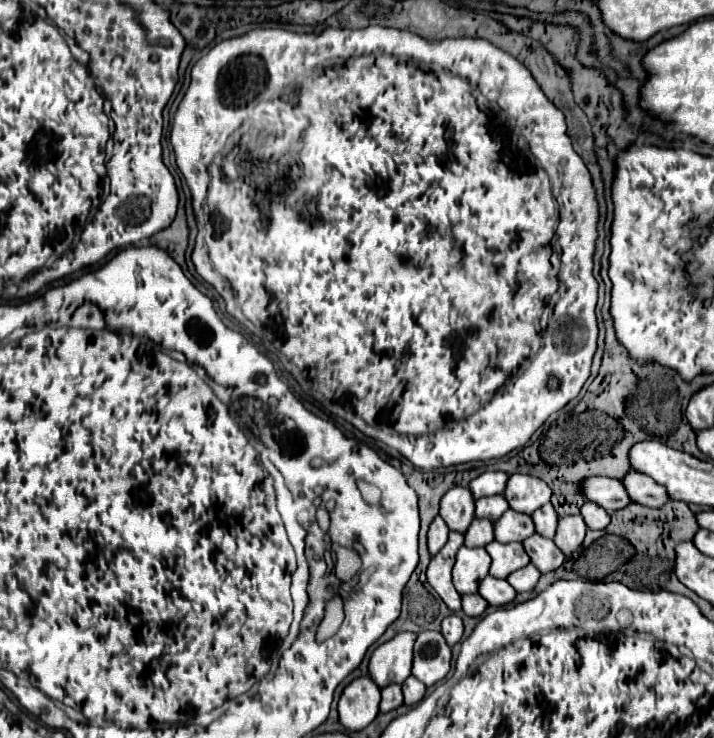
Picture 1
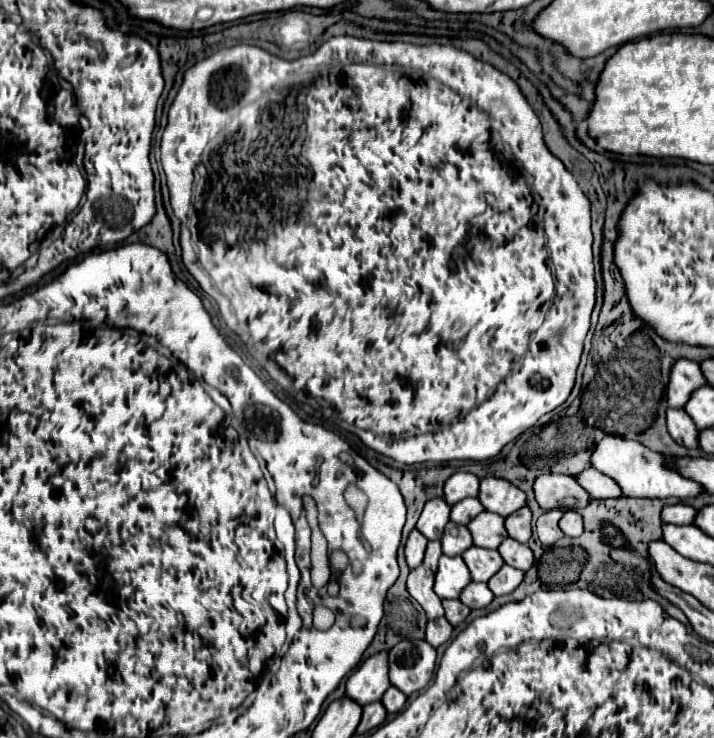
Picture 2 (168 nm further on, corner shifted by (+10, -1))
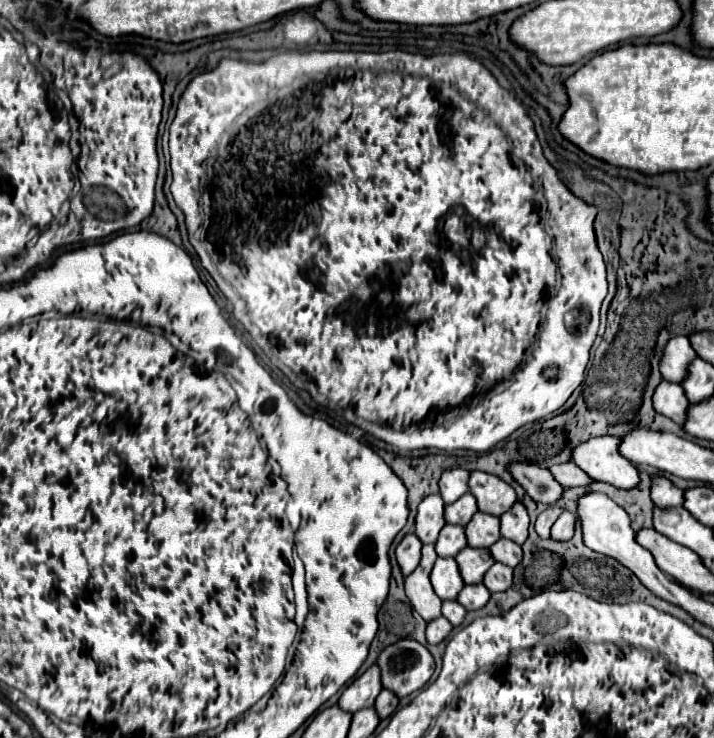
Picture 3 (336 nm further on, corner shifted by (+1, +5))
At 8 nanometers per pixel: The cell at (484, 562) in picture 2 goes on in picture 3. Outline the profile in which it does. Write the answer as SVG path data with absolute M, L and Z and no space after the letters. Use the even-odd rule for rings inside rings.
M465 547L455 555L459 575L465 585L477 585L483 581L485 571L495 563L493 557L489 557L487 549L473 549Z

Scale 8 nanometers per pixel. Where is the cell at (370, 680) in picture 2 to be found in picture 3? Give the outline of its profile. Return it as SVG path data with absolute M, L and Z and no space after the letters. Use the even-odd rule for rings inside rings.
M373 665L361 677L353 679L353 683L341 693L337 707L345 713L355 713L355 711L373 707L373 701L379 691L381 691L379 669L377 665Z

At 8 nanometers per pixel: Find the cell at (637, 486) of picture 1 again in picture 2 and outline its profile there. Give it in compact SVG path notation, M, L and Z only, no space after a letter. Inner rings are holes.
M592 467L588 471L582 471L580 475L576 475L576 479L592 495L592 499L608 499L608 497L618 499L618 497L622 497L620 485L612 477L602 475L600 471L596 471Z

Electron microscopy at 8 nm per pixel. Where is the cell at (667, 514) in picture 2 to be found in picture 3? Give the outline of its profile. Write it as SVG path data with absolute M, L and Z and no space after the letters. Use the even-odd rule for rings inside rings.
M651 475L651 499L657 507L683 505L683 491L677 489L669 479L661 475Z

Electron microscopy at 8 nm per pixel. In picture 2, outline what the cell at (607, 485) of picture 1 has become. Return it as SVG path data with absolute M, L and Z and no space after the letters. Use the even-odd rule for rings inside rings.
M540 475L534 493L542 509L580 509L590 503L590 493L576 483L574 475Z

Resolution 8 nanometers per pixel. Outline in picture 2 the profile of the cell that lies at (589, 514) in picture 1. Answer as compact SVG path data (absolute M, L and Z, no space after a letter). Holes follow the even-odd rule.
M568 509L564 511L564 517L560 519L560 529L568 535L568 537L580 537L584 531L584 523L582 523L582 515Z

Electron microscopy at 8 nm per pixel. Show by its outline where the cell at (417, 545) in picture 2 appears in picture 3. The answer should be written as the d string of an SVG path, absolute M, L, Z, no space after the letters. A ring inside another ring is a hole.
M407 533L401 543L395 547L395 557L401 569L401 575L407 577L415 567L417 561L421 559L421 541L417 541L417 537L413 537L413 533Z

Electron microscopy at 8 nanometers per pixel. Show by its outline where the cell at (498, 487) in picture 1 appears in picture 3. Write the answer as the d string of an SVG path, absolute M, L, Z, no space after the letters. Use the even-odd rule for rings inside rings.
M447 469L447 471L443 471L443 475L439 479L439 495L443 497L443 501L453 503L463 493L467 493L467 489L469 489L467 479L469 479L469 471L465 471L465 469Z

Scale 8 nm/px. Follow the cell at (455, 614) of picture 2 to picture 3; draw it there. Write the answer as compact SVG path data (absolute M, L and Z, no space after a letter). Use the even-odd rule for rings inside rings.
M443 601L443 605L441 605L441 615L453 625L453 627L457 627L457 625L461 625L461 621L465 619L465 609L461 609L461 605L457 605L457 601Z

